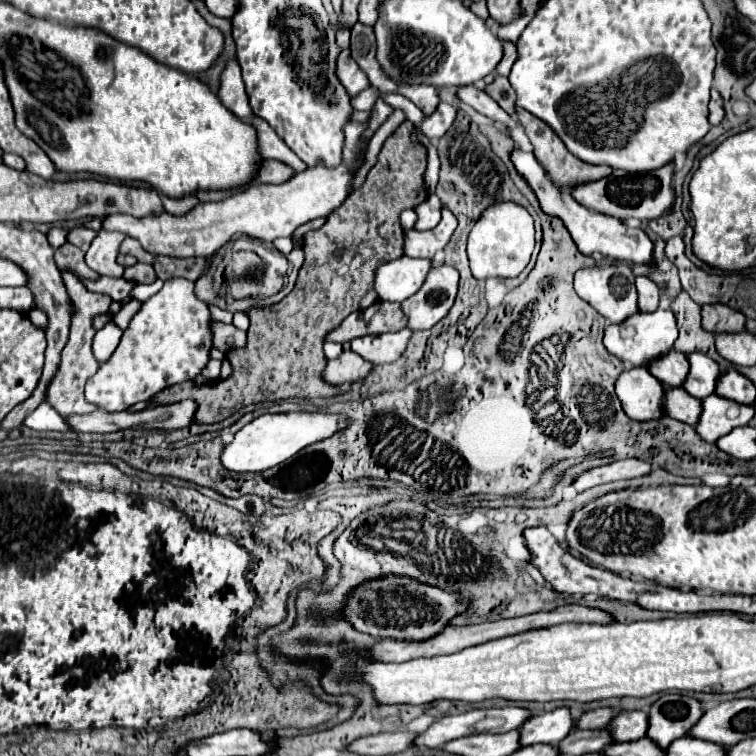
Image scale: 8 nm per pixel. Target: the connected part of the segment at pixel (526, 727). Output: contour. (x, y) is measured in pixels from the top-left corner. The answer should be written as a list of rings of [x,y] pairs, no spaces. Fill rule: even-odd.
[[[556,708],[552,712],[530,716],[520,728],[520,746],[552,744],[556,746],[574,730],[574,720],[568,708]]]

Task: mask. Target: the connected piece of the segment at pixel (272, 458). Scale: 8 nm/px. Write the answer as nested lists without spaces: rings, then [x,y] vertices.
[[[286,412],[286,414],[264,414],[250,424],[246,424],[234,440],[222,452],[222,464],[232,472],[262,472],[272,466],[282,464],[292,458],[302,448],[322,442],[336,432],[350,426],[346,414],[326,414],[326,412]]]

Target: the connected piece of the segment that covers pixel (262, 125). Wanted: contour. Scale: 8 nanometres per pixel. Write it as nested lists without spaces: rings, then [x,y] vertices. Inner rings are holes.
[[[252,116],[250,124],[256,128],[258,156],[262,160],[278,160],[278,162],[284,162],[294,172],[302,172],[302,168],[306,168],[306,164],[284,144],[284,140],[280,140],[280,136],[276,136],[276,132],[262,118]]]

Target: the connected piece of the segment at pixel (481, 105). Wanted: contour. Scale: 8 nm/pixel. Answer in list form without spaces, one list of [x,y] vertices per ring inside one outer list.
[[[462,86],[462,88],[458,88],[456,96],[460,98],[460,102],[472,106],[476,112],[488,116],[496,124],[506,126],[510,130],[516,126],[514,120],[506,112],[502,112],[502,108],[498,108],[498,104],[482,88],[478,88],[478,86]]]

